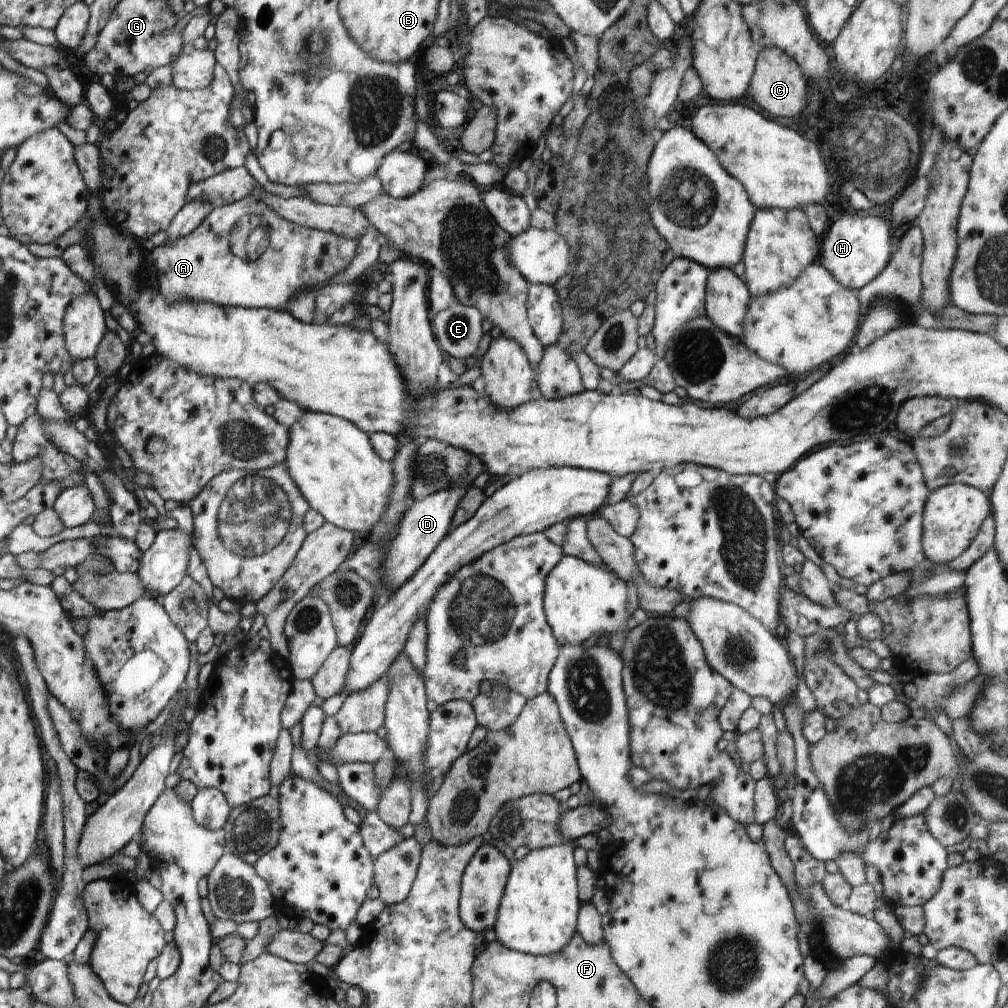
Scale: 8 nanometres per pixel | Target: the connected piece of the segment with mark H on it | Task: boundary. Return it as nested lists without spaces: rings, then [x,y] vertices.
[[[846,214],[830,225],[822,237],[820,264],[833,274],[843,287],[859,289],[878,276],[878,272],[889,264],[890,232],[888,224],[882,218],[868,214]]]

